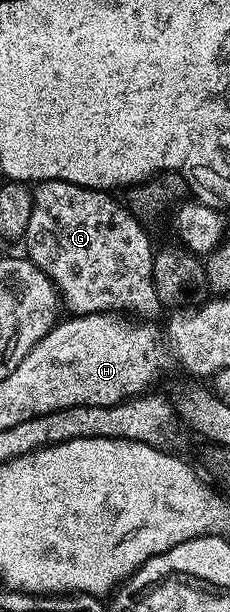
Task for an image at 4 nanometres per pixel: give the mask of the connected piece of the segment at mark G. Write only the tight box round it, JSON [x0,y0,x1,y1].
[24,182,160,320]

